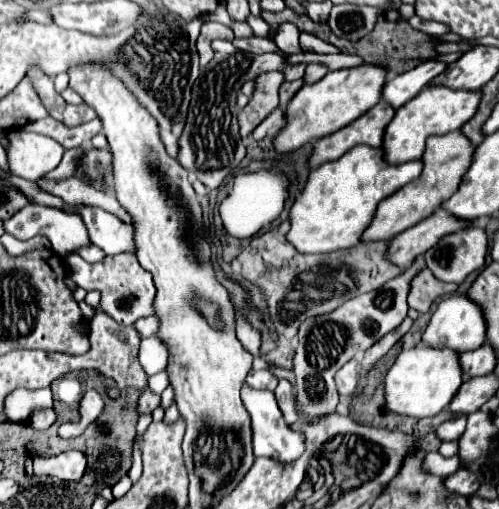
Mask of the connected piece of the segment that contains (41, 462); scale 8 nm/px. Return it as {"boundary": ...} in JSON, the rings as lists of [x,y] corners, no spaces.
{"boundary":[[[31,445],[29,450],[33,455],[34,475],[50,475],[62,481],[76,481],[86,472],[87,459],[81,451],[70,450],[56,456],[38,457],[34,461],[34,449]]]}

